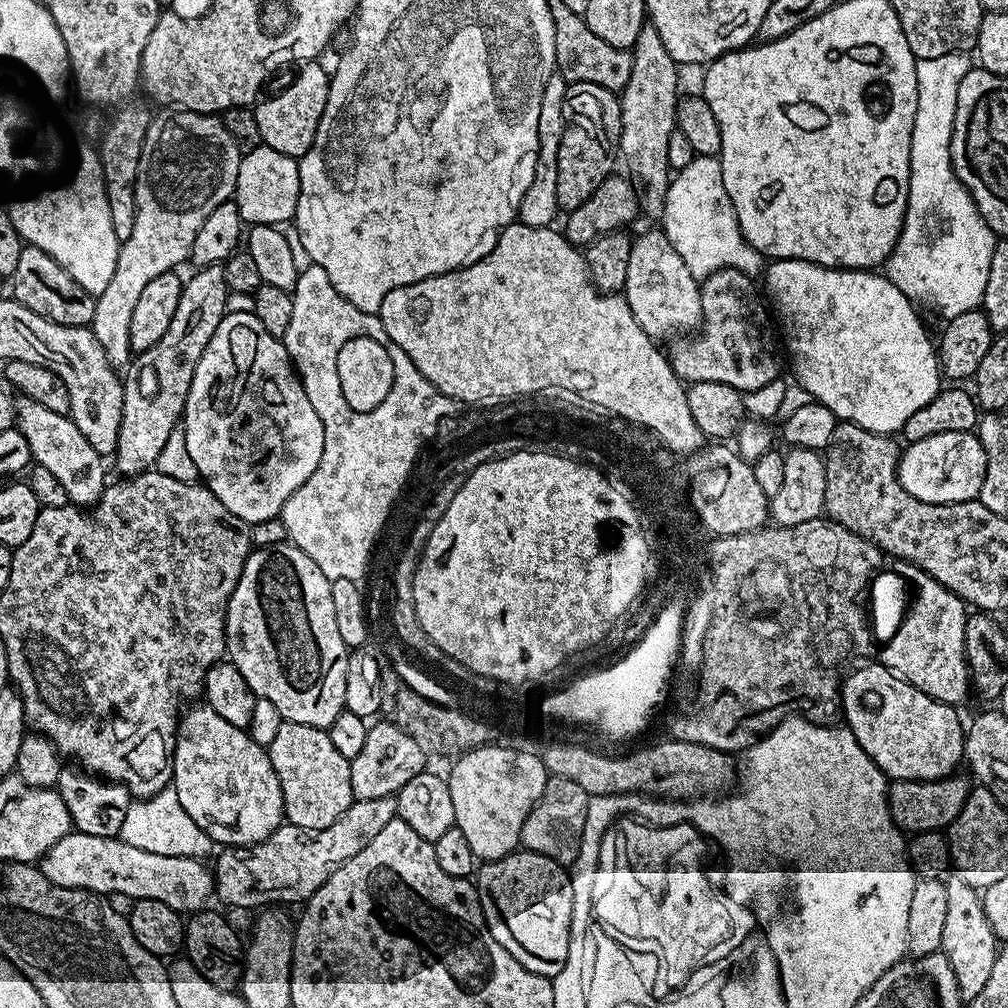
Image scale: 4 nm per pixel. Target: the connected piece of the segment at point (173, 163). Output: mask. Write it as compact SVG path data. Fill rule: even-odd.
M176 108L175 110L160 110L160 113L153 115L148 122L146 130L146 142L142 146L142 158L138 166L138 178L136 179L136 217L134 218L134 234L130 234L130 238L126 238L120 245L120 253L118 254L118 262L114 266L114 278L110 278L110 286L106 286L106 290L102 290L102 294L96 297L96 309L94 310L94 318L90 325L92 333L98 338L98 342L102 342L102 350L106 350L106 358L112 367L120 370L125 367L133 359L134 353L130 346L130 317L134 314L134 305L138 303L138 298L142 295L142 290L148 285L153 278L158 278L158 274L166 274L173 270L179 269L179 264L183 260L187 261L192 255L192 247L194 246L194 234L198 234L198 230L202 230L202 222L206 222L206 218L210 218L210 214L214 214L214 210L218 210L218 206L229 203L233 199L236 190L236 179L238 178L238 166L240 165L240 157L242 150L234 142L234 138L230 134L230 130L226 130L223 119L219 115L210 112L188 112L185 108Z

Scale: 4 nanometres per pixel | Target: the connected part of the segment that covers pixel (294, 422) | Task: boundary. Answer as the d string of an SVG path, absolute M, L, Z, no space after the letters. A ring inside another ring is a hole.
M251 310L229 311L218 322L218 330L214 330L214 338L210 338L202 362L198 362L198 370L194 370L182 425L186 449L197 466L199 479L230 514L242 518L249 526L277 519L284 503L314 474L322 458L322 418L318 418L314 406L310 406L310 398L306 398L283 339L269 334Z

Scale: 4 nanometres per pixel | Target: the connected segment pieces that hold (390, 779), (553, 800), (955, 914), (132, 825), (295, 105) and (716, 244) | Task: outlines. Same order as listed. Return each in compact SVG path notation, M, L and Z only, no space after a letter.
M381 719L380 724L373 723L366 734L366 743L362 746L358 758L350 762L350 786L353 800L369 800L370 798L386 798L395 796L418 773L425 771L426 751L398 726Z
M549 775L546 790L542 790L542 798L538 798L526 822L522 822L520 848L525 852L542 854L565 866L572 865L578 858L578 846L582 842L589 803L590 798L586 790L582 790L582 786L570 782L570 778Z
M955 874L949 875L946 880L946 923L942 930L940 951L950 962L950 970L954 970L954 978L958 980L958 994L961 1001L967 1002L978 998L978 993L984 989L990 978L990 969L994 967L998 951L998 941L994 930L990 930L990 922L986 922L984 907L980 901L981 893L972 888L962 878Z
M171 786L153 796L133 799L122 821L119 839L130 846L138 846L138 850L167 856L208 858L204 856L211 857L214 849L214 841L206 835L202 826L198 826L198 822L194 822L194 818L190 818L190 814L186 814L182 802L178 802L176 789Z
M304 62L299 68L284 90L269 95L269 100L261 99L254 108L262 143L278 150L278 154L297 158L304 156L314 142L318 122L322 122L322 110L326 110L330 79L329 69L324 69L320 62Z
M696 155L690 166L679 169L669 179L662 223L665 238L670 242L670 246L674 246L674 250L678 250L678 254L682 254L682 262L686 262L686 270L690 270L692 276L703 278L711 272L733 268L755 277L765 267L765 257L761 256L758 250L754 250L754 246L750 246L750 242L746 242L746 238L740 233L730 194L726 194L726 182L722 182L722 166L715 156Z

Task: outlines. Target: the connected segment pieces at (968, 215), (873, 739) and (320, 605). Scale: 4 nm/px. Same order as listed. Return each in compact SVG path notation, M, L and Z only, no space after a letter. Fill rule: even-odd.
M955 52L954 54L942 54L942 58L926 58L925 60L917 60L916 62L916 73L918 74L918 114L914 118L912 145L910 146L910 190L908 191L906 214L904 215L904 225L900 231L900 237L886 261L888 280L894 282L894 286L898 286L898 290L902 290L902 294L906 294L909 300L913 302L925 300L930 307L937 308L944 315L944 318L966 314L970 310L980 308L982 294L986 294L986 277L990 275L990 258L994 255L994 246L998 239L996 233L990 230L990 226L982 218L982 214L978 214L978 206L974 206L974 200L970 198L966 186L962 186L958 174L954 174L954 166L950 158L950 142L952 141L952 131L954 130L956 103L958 102L958 86L962 82L962 78L968 73L970 67L968 59L969 57L965 53Z
M879 662L868 664L857 672L843 677L840 689L840 706L843 723L854 734L858 746L893 781L898 780L943 780L961 767L964 760L965 725L960 725L960 716L955 707L941 700L930 698L913 684L908 684L900 676Z
M291 542L275 544L269 548L253 547L252 553L246 558L242 566L242 574L238 578L238 586L234 586L234 594L228 603L228 613L226 614L226 656L233 666L246 678L246 686L256 697L274 705L274 710L278 710L281 721L302 722L306 726L327 729L338 718L338 714L345 711L346 702L346 666L348 665L349 648L346 642L342 642L342 634L338 634L338 621L334 619L334 598L332 597L332 581L314 566L314 558L310 558L302 549L297 548Z

